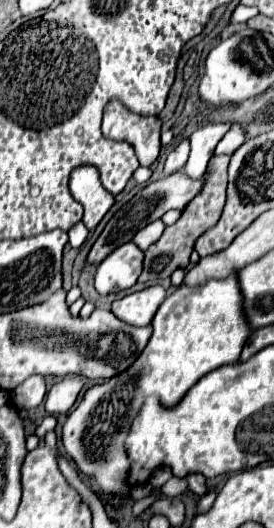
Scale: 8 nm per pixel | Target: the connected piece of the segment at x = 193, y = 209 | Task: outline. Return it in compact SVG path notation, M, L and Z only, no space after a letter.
M212 157L208 163L208 171L206 171L206 183L202 187L202 191L186 205L186 209L182 211L180 219L166 227L164 235L146 251L146 259L144 259L144 271L140 275L140 281L156 281L156 279L166 279L174 273L174 269L178 267L188 267L190 263L190 253L194 251L194 243L198 241L198 237L208 231L210 227L214 227L222 215L224 203L226 203L226 185L228 185L228 175L226 175L226 167L228 167L228 157Z

